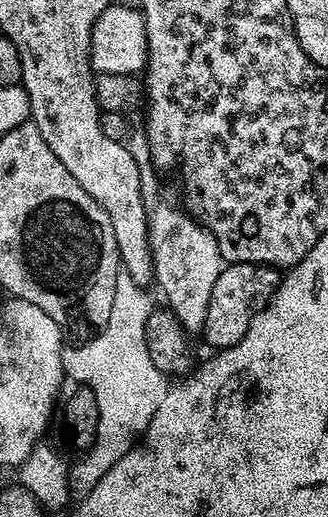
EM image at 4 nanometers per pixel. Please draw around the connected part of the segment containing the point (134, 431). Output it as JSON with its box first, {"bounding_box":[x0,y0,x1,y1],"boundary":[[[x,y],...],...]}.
{"bounding_box":[64,272,170,500],"boundary":[[[122,272],[114,292],[114,304],[110,307],[110,320],[83,344],[65,349],[64,372],[83,389],[94,392],[98,400],[98,436],[96,444],[68,471],[68,492],[79,500],[94,492],[98,480],[126,456],[150,424],[154,412],[166,400],[170,389],[169,379],[150,360],[150,348],[146,344],[146,320],[154,309],[154,302],[141,283]]]}

